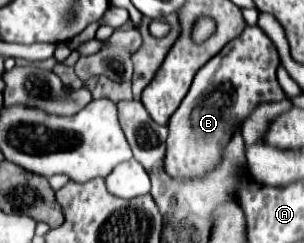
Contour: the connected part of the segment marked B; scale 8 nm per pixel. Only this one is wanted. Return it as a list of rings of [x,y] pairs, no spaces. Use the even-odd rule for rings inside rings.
[[[259,26],[245,30],[229,42],[195,74],[195,80],[181,106],[169,120],[165,170],[171,176],[199,176],[213,170],[219,152],[231,138],[233,128],[245,120],[245,114],[263,100],[283,100],[285,94],[277,84],[279,56],[269,36]]]

